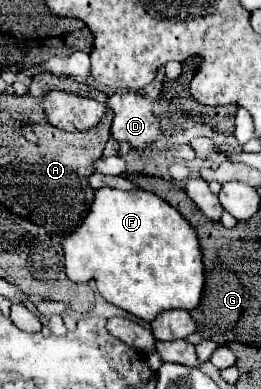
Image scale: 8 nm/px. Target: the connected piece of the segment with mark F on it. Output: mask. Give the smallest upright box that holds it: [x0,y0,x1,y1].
[62,189,204,321]

